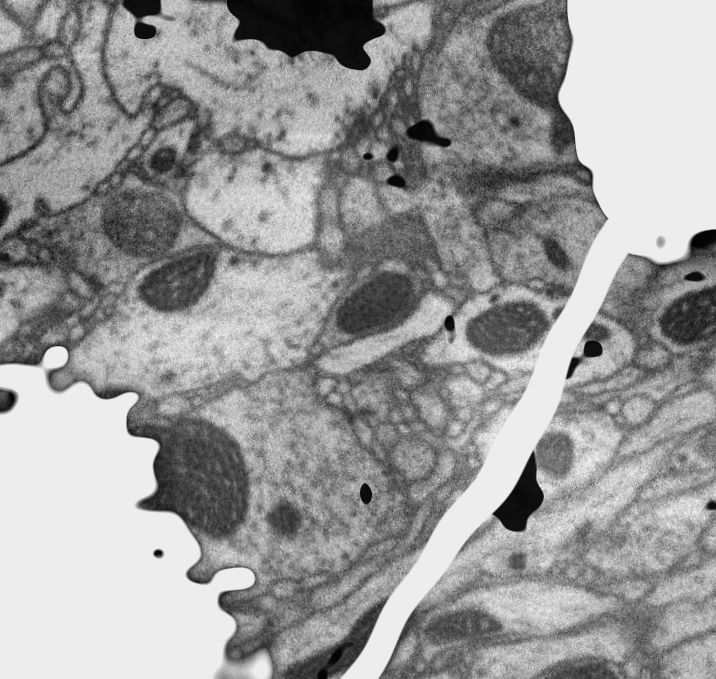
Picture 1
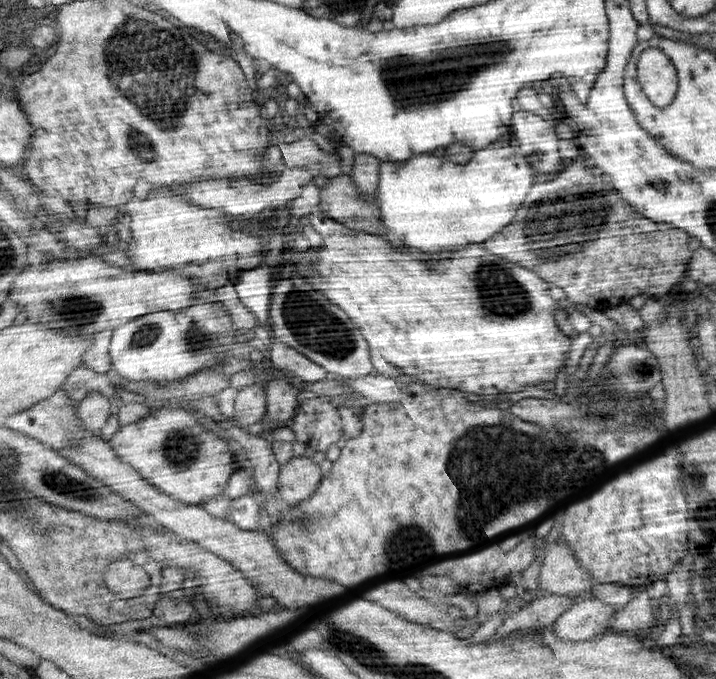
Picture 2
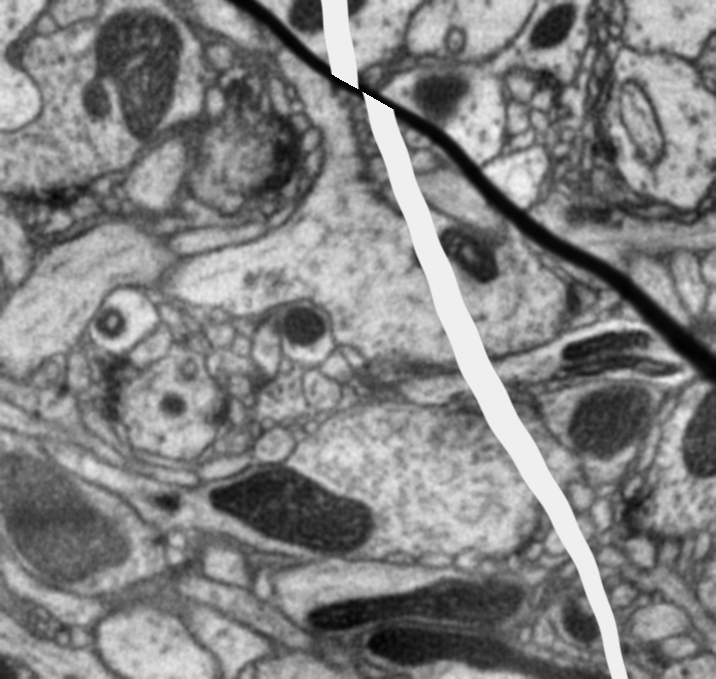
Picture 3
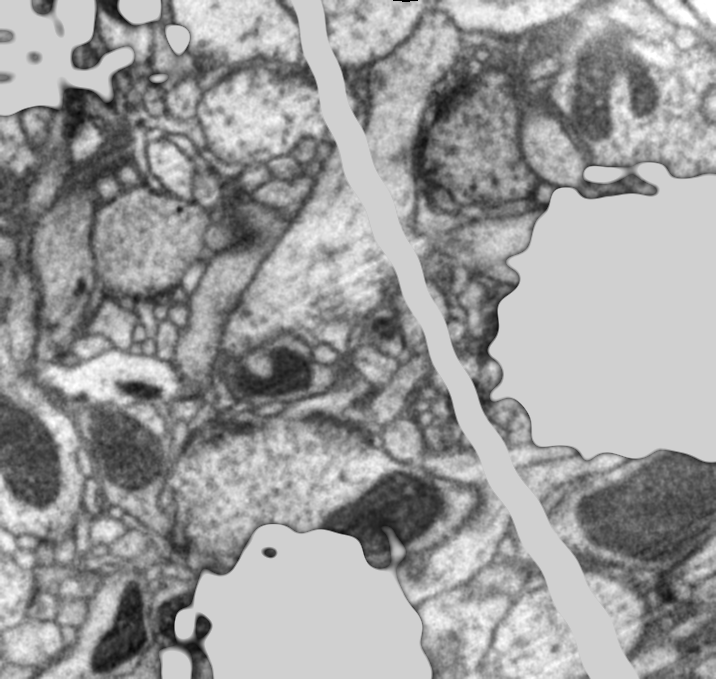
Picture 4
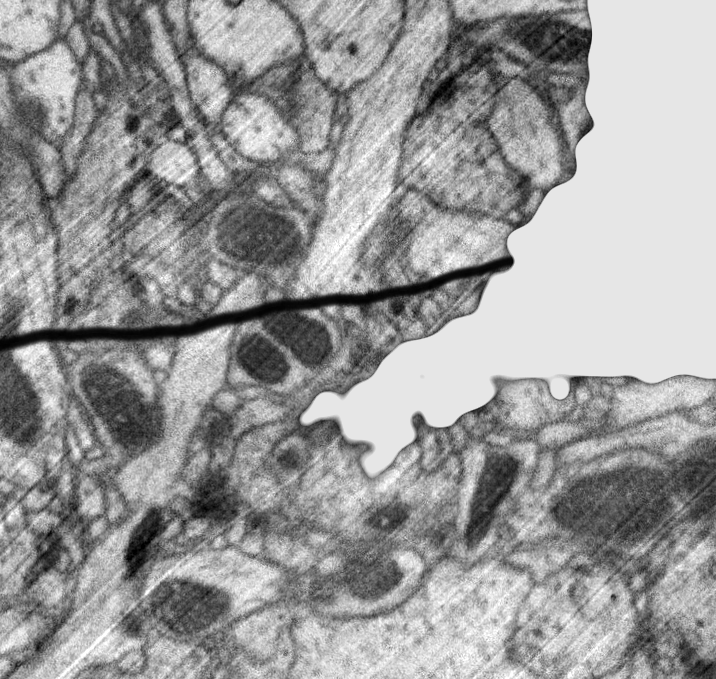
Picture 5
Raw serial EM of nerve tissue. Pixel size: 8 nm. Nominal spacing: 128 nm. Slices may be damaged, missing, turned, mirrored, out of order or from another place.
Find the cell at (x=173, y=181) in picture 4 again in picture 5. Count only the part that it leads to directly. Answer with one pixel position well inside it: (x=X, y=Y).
(x=172, y=164)

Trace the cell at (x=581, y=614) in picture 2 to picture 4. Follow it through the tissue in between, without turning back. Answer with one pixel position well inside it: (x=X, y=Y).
(x=37, y=643)

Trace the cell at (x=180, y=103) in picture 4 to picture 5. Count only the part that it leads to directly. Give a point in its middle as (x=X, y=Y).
(x=207, y=88)

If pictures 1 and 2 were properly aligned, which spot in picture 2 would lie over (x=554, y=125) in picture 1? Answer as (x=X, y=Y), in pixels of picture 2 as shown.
(x=155, y=144)

